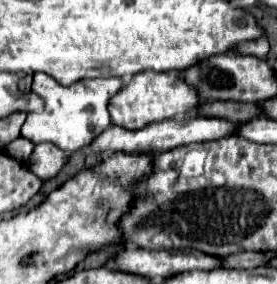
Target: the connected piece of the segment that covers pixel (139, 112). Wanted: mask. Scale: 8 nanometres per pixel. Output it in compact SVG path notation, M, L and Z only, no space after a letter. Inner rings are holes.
M139 72L125 82L125 88L109 100L111 122L127 130L139 130L151 122L161 122L167 118L189 114L197 108L201 98L193 88L189 88L183 78L175 72Z

